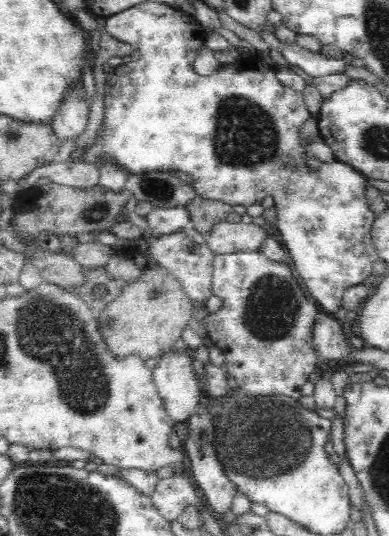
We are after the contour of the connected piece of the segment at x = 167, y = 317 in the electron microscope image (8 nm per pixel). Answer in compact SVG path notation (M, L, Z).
M145 267L141 280L128 283L120 296L97 316L101 339L117 361L129 356L137 356L145 362L158 360L181 338L192 317L191 303L181 289L181 284L162 267Z

